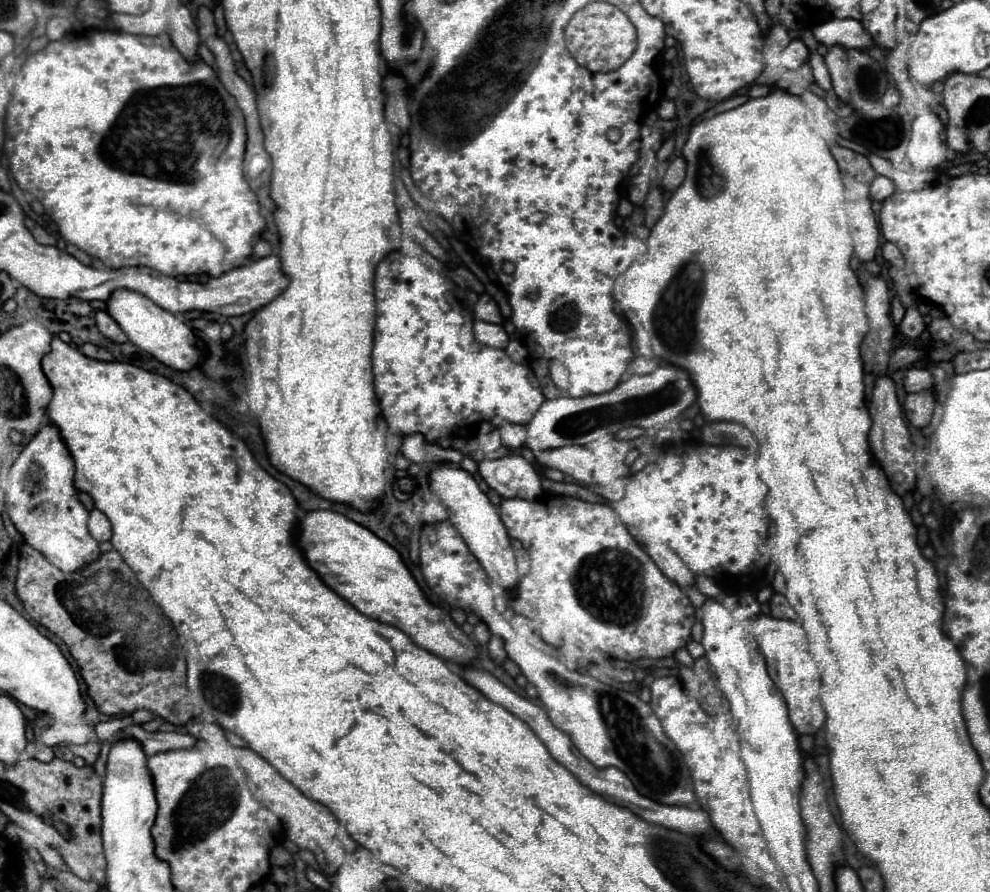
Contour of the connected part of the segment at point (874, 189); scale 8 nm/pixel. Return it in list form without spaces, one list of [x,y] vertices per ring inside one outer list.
[[[876,175],[876,179],[874,179],[872,185],[870,185],[870,197],[872,197],[874,201],[884,201],[884,199],[888,199],[894,191],[896,191],[894,183],[892,183],[888,177],[884,177],[884,175]]]

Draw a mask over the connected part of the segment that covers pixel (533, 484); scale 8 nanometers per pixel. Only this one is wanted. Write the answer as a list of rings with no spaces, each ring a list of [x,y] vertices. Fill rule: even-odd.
[[[506,455],[494,461],[480,463],[480,475],[502,497],[538,499],[543,495],[541,477],[532,463],[522,455]]]

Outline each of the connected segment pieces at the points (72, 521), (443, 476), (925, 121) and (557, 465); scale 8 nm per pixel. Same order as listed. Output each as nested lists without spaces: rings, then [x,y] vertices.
[[[46,423],[32,441],[24,447],[20,457],[14,461],[10,473],[8,473],[8,491],[6,491],[6,513],[10,515],[12,523],[24,537],[28,545],[32,545],[36,551],[40,551],[52,565],[56,565],[60,571],[76,571],[86,567],[88,563],[96,561],[100,557],[100,549],[96,539],[88,533],[88,511],[78,501],[78,493],[74,487],[74,459],[66,447],[66,443],[60,437],[60,431],[56,425]]]
[[[438,465],[430,471],[428,475],[430,479],[430,489],[436,493],[436,497],[440,499],[440,503],[448,509],[450,517],[448,521],[458,529],[458,533],[464,537],[468,549],[472,551],[472,555],[480,561],[480,565],[484,567],[484,571],[488,573],[488,577],[498,583],[502,589],[512,591],[518,581],[520,575],[516,571],[516,557],[514,551],[510,547],[510,537],[504,529],[504,523],[500,521],[498,509],[490,503],[490,499],[480,491],[478,483],[474,481],[474,477],[460,469],[460,467],[448,467],[448,465]]]
[[[926,111],[912,123],[912,139],[908,145],[908,159],[914,171],[936,169],[950,157],[946,145],[944,125],[936,113]]]
[[[566,445],[558,449],[534,451],[534,459],[542,467],[558,469],[578,483],[584,483],[584,485],[594,483],[594,475],[590,475],[590,451],[580,445]]]

